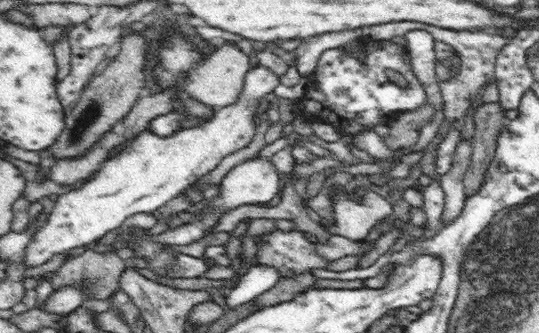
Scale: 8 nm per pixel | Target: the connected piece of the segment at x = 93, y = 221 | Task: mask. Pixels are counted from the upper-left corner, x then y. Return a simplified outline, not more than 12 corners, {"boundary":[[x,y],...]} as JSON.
{"boundary":[[259,63],[198,127],[142,131],[57,196],[27,268],[154,212],[250,144],[280,77]]}

